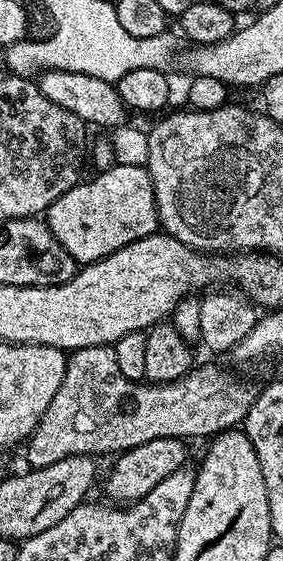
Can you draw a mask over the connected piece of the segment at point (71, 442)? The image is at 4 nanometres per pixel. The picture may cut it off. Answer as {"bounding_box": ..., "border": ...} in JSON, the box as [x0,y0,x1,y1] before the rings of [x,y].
{"bounding_box":[25,345,259,470],"border":[[[113,345],[93,346],[73,351],[66,360],[64,384],[60,384],[60,392],[52,396],[52,404],[48,404],[48,412],[44,412],[37,428],[25,443],[27,462],[25,465],[39,470],[48,464],[56,464],[56,460],[64,460],[68,456],[81,454],[118,456],[125,450],[136,448],[160,437],[209,440],[215,434],[223,434],[225,430],[241,427],[246,421],[252,404],[258,399],[259,387],[257,385],[254,387],[250,382],[241,382],[236,375],[229,374],[218,366],[200,366],[191,369],[189,374],[175,382],[147,384],[145,381],[128,380],[128,376],[120,372],[120,367],[116,365],[116,352]]]}

